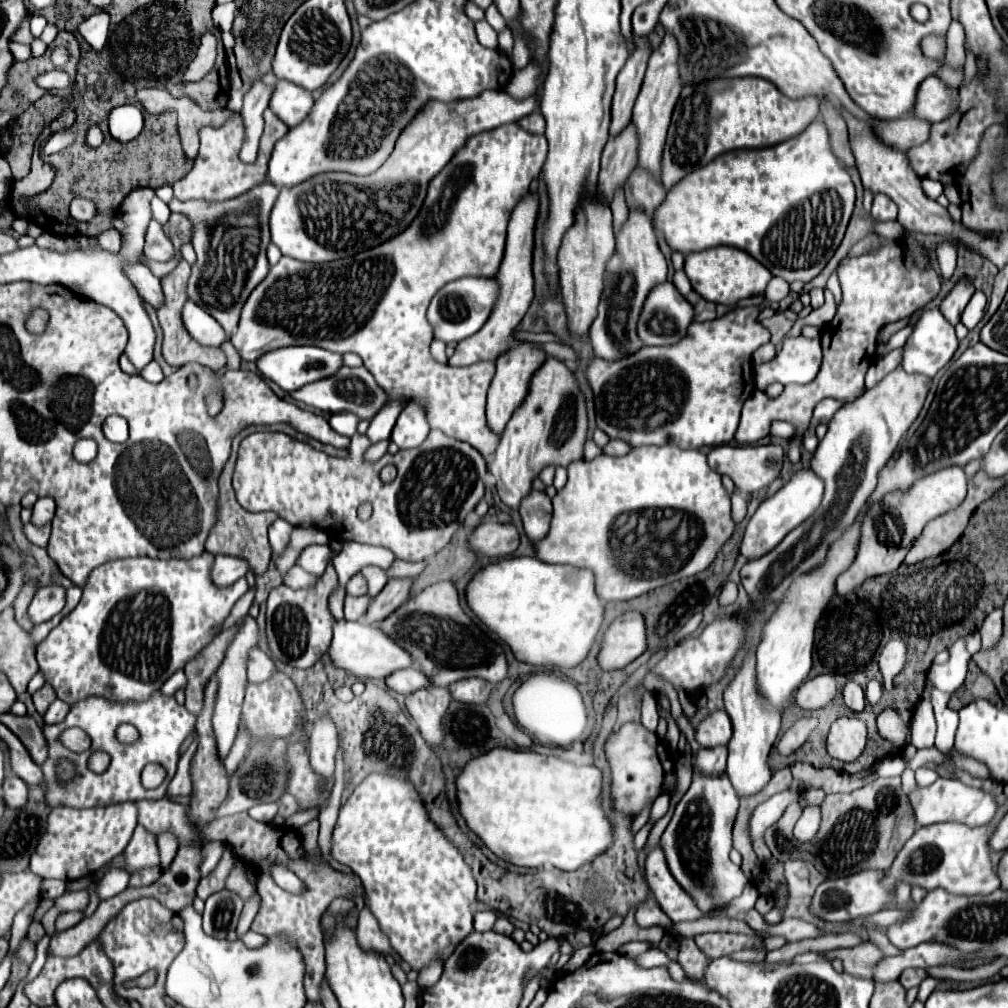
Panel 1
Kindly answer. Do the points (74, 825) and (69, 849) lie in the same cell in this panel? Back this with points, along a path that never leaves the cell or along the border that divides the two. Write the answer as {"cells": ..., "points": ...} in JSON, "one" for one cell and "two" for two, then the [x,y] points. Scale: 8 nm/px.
{"cells":"one","points":[[58,846],[69,850]]}

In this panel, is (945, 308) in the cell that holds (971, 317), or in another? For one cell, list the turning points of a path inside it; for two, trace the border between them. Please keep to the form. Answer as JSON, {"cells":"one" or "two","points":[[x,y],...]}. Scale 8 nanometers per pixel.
{"cells":"two","points":[[961,321],[962,312],[964,311],[964,308],[966,308],[966,306],[968,305],[970,298],[974,295],[975,290]]}

